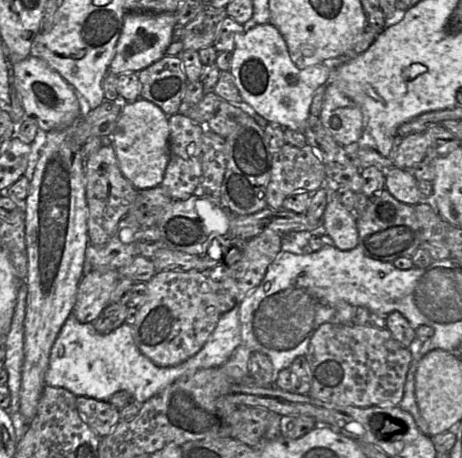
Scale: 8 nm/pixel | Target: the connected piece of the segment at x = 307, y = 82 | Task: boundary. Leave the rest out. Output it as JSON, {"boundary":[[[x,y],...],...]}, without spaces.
{"boundary":[[[271,22],[256,24],[245,32],[236,34],[229,71],[243,101],[259,115],[268,122],[278,123],[283,129],[289,128],[304,133],[316,89],[329,82],[329,76],[334,68],[365,52],[378,34],[367,25],[361,40],[351,49],[337,58],[326,60],[312,57],[314,47],[303,44],[299,51],[304,59],[301,64],[296,64],[291,59],[287,44],[279,30]]]}

